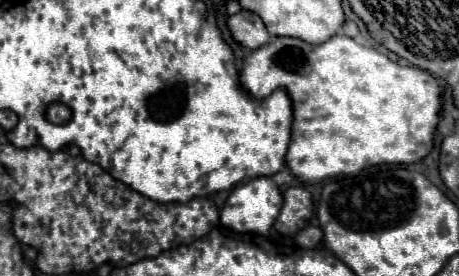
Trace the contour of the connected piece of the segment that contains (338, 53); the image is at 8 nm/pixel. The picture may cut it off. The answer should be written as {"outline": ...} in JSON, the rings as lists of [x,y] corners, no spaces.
{"outline":[[[335,34],[323,44],[307,44],[297,38],[275,38],[253,50],[239,68],[239,86],[253,98],[267,98],[275,90],[285,90],[293,104],[293,134],[285,156],[287,168],[301,182],[317,184],[339,174],[355,174],[377,164],[413,164],[425,158],[433,146],[433,132],[439,122],[441,86],[425,70],[401,66],[370,48],[358,34],[349,38]]]}

